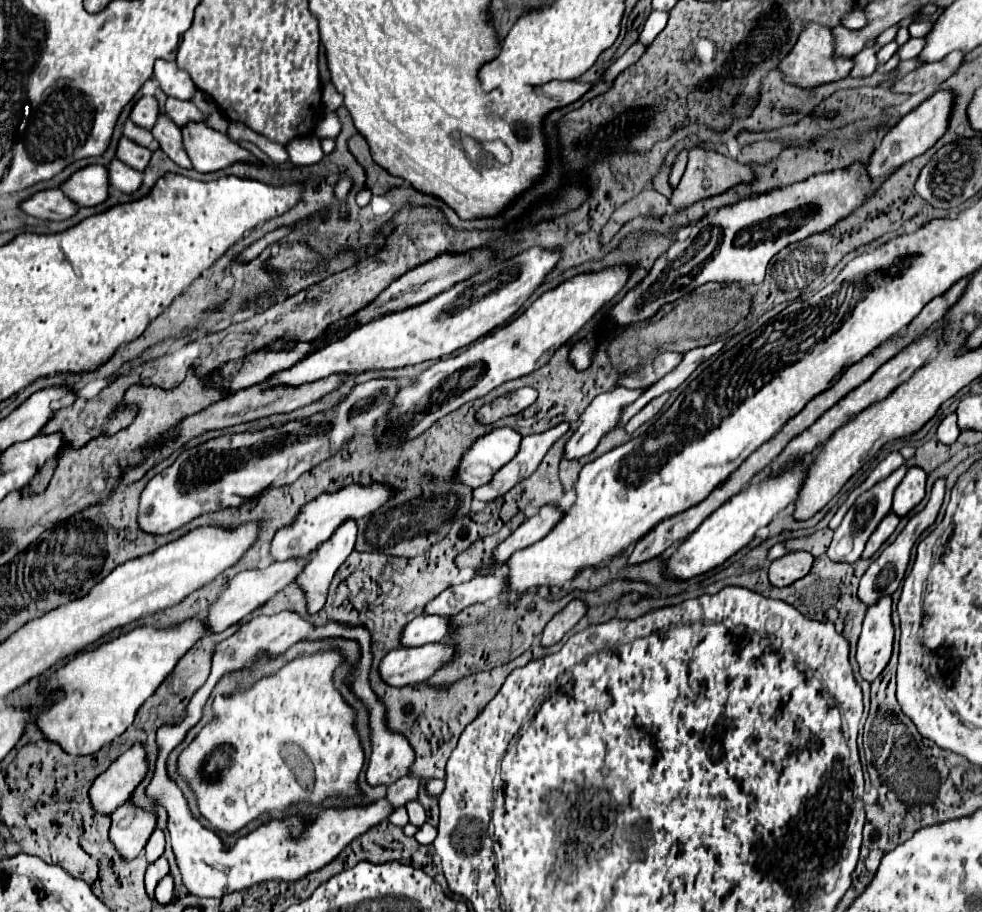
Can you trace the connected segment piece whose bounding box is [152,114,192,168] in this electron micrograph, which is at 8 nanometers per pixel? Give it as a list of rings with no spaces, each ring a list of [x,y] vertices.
[[[160,116],[156,126],[152,128],[152,134],[158,138],[160,142],[160,148],[164,150],[164,154],[176,162],[180,168],[192,168],[190,164],[190,158],[184,150],[184,144],[182,144],[182,132],[180,128],[168,118],[168,116]]]

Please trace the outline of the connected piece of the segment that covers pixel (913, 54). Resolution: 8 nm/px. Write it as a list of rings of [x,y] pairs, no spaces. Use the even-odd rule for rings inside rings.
[[[910,38],[910,40],[898,50],[900,60],[904,62],[904,60],[914,60],[914,58],[918,58],[918,52],[922,52],[922,44],[924,44],[922,38]]]

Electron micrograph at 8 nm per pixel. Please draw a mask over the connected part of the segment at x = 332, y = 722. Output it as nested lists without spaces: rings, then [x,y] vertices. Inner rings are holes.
[[[338,650],[300,657],[286,664],[276,676],[260,680],[248,690],[246,700],[242,700],[242,694],[214,698],[212,708],[216,718],[204,726],[204,732],[200,732],[178,760],[180,774],[198,796],[200,814],[210,820],[212,826],[224,832],[236,832],[246,826],[250,818],[258,818],[272,810],[284,810],[298,800],[320,804],[328,796],[358,794],[356,778],[362,770],[364,754],[352,728],[352,708],[346,706],[332,686],[332,672],[340,662],[344,662],[344,658]]]

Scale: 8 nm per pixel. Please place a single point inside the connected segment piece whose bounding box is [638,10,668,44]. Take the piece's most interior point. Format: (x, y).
(655, 24)

